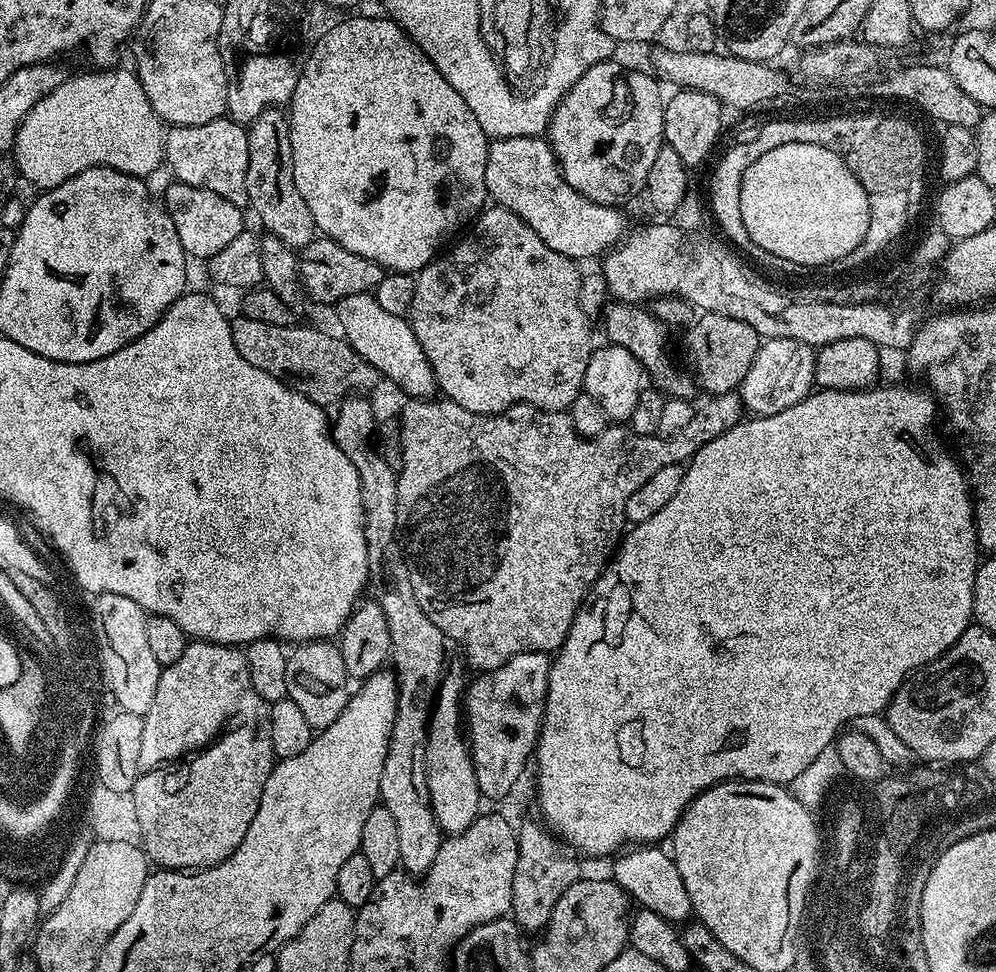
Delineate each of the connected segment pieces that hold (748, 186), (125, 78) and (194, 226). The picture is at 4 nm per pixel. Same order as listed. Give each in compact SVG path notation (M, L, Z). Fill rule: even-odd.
M794 142L762 154L762 158L754 162L754 166L745 170L740 197L746 234L750 234L753 242L762 246L762 250L786 262L794 262L801 269L820 268L823 264L831 266L845 258L863 242L870 224L870 206L866 190L852 173L847 159L823 146Z
M113 66L107 70L91 70L81 76L69 75L62 86L55 88L26 118L16 132L14 163L16 171L36 187L36 190L47 190L62 186L70 178L82 174L82 170L91 168L113 168L131 176L148 178L159 164L165 163L164 137L165 125L160 115L150 106L150 98L146 98L146 90L142 90L142 82L135 71L128 72L121 66Z
M172 182L168 193L162 196L162 200L174 222L174 230L178 230L178 238L189 257L207 258L218 254L218 250L222 250L222 246L234 242L234 238L238 238L238 234L245 231L245 213L230 202L226 202L226 198L218 198L218 194L214 194L210 190Z

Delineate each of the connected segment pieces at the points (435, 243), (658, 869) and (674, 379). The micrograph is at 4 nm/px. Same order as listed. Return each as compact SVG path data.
M360 14L349 15L352 16L349 20L326 29L321 34L320 41L313 48L311 45L304 66L300 70L298 86L294 86L292 91L286 115L290 130L290 150L294 158L294 182L298 185L298 194L306 198L310 214L314 214L317 229L327 239L338 242L338 246L346 246L350 254L362 254L362 258L378 262L388 272L415 274L436 259L438 253L445 247L444 239L447 236L455 237L457 235L455 232L460 227L463 229L469 222L475 221L485 207L489 199L486 190L486 158L490 141L482 126L478 126L478 118L474 118L470 106L466 106L462 94L458 94L458 90L454 90L454 86L450 86L450 82L446 82L446 78L438 74L434 62L430 62L430 58L422 54L417 44L391 18L385 18L383 15L380 15L381 17L356 15Z
M636 846L631 850L621 851L611 861L613 862L611 879L639 907L654 910L654 914L658 914L663 920L669 922L684 919L687 921L693 915L690 894L686 894L686 886L682 886L682 874L678 874L678 866L673 862L671 855L660 848L663 847Z
M612 302L604 310L602 323L604 323L604 332L607 343L617 344L626 350L630 350L630 354L634 354L634 358L638 358L638 362L644 367L645 373L656 375L655 383L669 397L682 396L685 398L695 397L698 392L697 385L694 383L693 377L687 371L683 372L680 368L671 368L668 365L668 336L665 325L661 324L651 311L644 312L639 303L636 302Z

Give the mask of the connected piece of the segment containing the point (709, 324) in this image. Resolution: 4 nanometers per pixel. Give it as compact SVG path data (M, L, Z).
M717 312L697 315L695 322L687 329L686 335L688 356L692 359L691 371L699 387L703 391L705 388L708 396L737 391L762 343L762 338L756 333L754 326Z

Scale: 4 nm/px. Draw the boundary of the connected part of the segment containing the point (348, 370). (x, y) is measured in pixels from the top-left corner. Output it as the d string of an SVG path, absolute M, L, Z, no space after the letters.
M243 314L237 315L237 320L231 321L232 337L234 338L234 346L238 350L238 354L242 354L242 358L246 358L246 362L250 362L250 366L258 366L258 370L266 370L266 374L270 374L274 378L278 378L283 384L287 384L298 394L302 394L306 398L310 398L310 402L321 406L339 405L340 401L345 399L349 394L368 394L368 391L375 386L376 383L381 383L382 377L379 372L374 370L374 366L370 366L370 362L366 362L348 345L347 340L341 338L339 335L331 336L328 332L323 332L320 328L300 328L299 323L291 324L290 326L270 326L267 322L258 322L254 318L245 316Z

